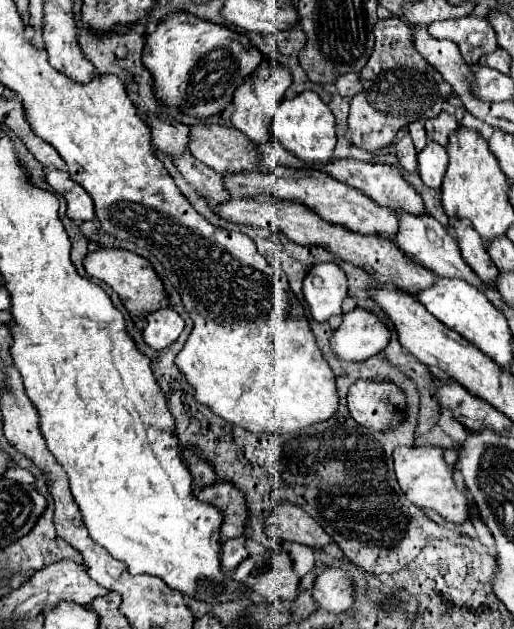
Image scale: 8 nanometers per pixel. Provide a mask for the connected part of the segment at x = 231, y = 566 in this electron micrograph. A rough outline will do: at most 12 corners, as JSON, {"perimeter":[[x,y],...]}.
{"perimeter":[[247,536],[223,542],[221,566],[225,572],[235,570],[249,554]]}

